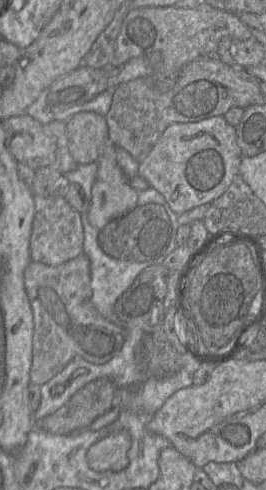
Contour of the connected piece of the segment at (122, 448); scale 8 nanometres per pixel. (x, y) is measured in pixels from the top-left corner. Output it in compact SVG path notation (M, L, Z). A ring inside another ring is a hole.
M127 431L114 432L87 451L88 466L95 472L119 472L127 468L131 438Z

